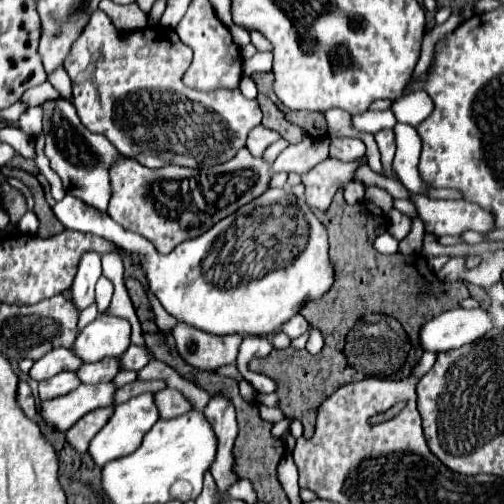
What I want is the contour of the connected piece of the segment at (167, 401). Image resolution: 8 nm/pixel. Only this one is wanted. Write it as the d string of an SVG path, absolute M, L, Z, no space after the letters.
M165 388L161 392L155 392L153 396L155 396L155 406L159 406L159 416L163 420L181 416L191 410L191 404L183 398L183 394L173 388Z

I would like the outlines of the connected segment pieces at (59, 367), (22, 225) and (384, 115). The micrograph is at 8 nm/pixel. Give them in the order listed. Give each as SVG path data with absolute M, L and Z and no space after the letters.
M59 348L59 350L51 350L49 354L45 354L43 358L39 358L33 368L29 370L29 376L37 382L47 380L59 372L65 370L77 370L83 362L73 354L73 350L67 348Z
M31 210L25 212L23 220L19 222L19 230L21 230L23 234L27 234L27 236L35 236L35 234L37 234L37 230L39 230L39 220L37 220L35 212L31 212Z
M391 108L383 110L383 112L375 112L375 110L367 110L363 114L351 116L351 126L357 132L369 132L369 134L377 134L379 130L385 128L393 128L397 124Z

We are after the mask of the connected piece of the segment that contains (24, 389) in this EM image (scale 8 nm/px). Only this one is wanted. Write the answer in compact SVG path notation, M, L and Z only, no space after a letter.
M25 380L19 382L19 388L17 388L17 402L19 402L19 408L25 412L27 418L35 420L35 414L37 414L37 406L35 406L35 398L33 398L33 392L29 388L29 384Z

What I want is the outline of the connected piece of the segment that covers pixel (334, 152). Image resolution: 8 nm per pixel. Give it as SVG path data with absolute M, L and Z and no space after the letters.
M331 138L329 144L329 156L343 160L343 162L355 162L365 156L365 144L359 138Z

